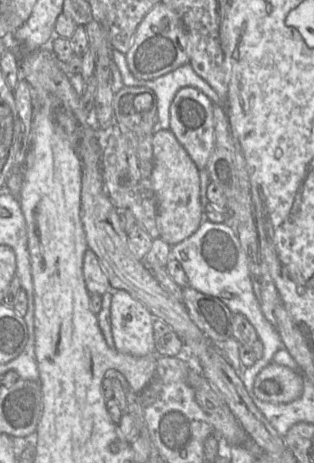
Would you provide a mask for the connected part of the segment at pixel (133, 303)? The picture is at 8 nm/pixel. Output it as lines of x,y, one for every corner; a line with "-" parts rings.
116,291
111,303
111,329
115,348
134,356
156,353
154,318
146,306
130,293

